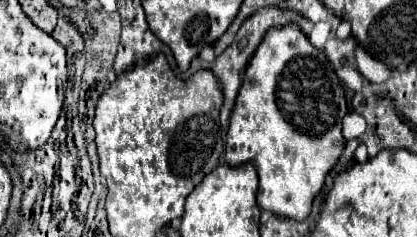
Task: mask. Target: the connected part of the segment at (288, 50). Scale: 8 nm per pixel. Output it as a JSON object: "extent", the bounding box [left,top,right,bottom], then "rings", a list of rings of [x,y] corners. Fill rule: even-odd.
{"extent":[226,24,348,220],"rings":[[[288,24],[286,28],[272,28],[272,32],[264,36],[256,48],[256,54],[248,62],[246,78],[230,116],[226,162],[230,166],[254,164],[258,172],[256,202],[262,210],[292,220],[304,220],[310,214],[314,196],[324,186],[324,178],[334,168],[344,150],[346,140],[342,136],[342,118],[346,112],[348,108],[344,86],[330,66],[326,54],[318,52],[308,42],[306,34],[296,28],[296,24]]]}

